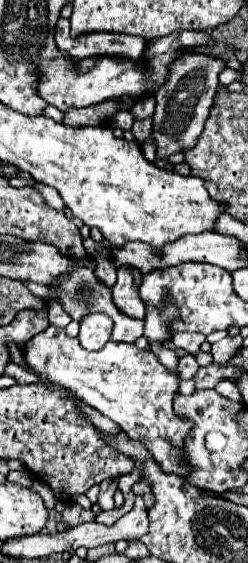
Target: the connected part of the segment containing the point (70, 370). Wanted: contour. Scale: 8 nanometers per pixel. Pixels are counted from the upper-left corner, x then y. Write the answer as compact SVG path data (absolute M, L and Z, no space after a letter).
M48 326L24 344L24 362L38 376L74 392L82 402L114 420L128 438L146 444L150 456L164 472L178 474L178 448L186 432L190 432L190 422L178 418L172 410L172 398L180 380L158 362L150 348L140 350L136 344L108 342L102 350L88 352L64 328Z

